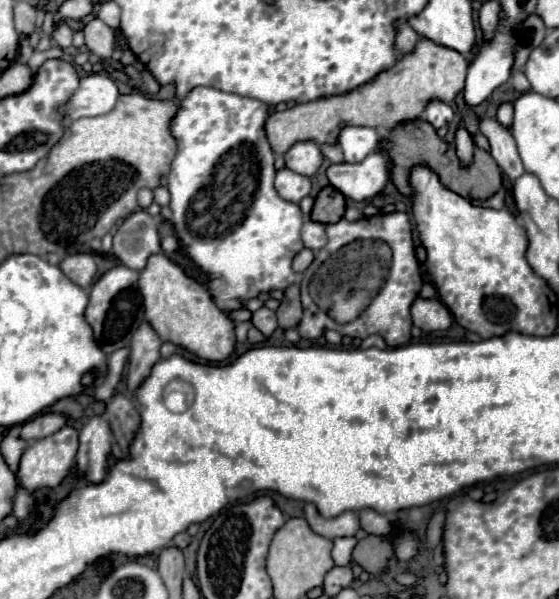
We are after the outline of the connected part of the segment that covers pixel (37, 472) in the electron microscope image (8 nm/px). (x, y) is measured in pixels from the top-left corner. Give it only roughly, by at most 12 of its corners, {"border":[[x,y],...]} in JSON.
{"border":[[71,426],[31,442],[19,484],[57,488],[69,474],[79,438]]}

